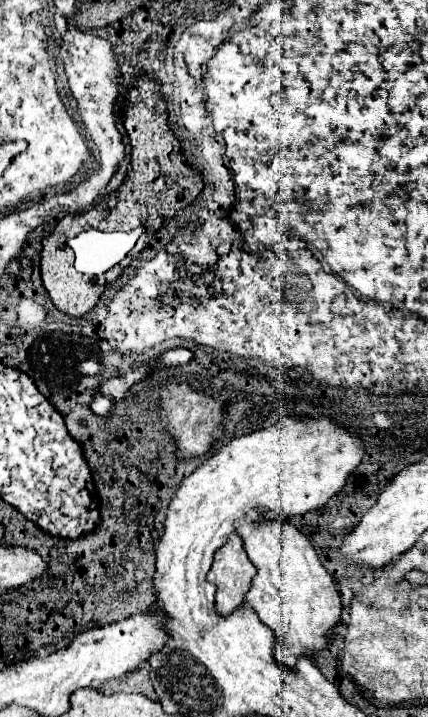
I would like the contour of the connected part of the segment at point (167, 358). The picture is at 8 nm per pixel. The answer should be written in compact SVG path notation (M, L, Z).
M176 348L176 350L168 350L160 356L162 362L166 362L168 368L176 368L176 366L182 366L182 364L188 364L194 360L194 354L190 350L184 350L184 348Z

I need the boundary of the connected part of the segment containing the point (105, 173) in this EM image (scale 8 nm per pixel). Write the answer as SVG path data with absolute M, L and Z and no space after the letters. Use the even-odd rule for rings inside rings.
M56 6L56 28L62 36L62 58L66 64L66 74L68 74L68 82L70 82L70 92L78 102L78 110L82 116L82 122L86 126L86 130L90 132L92 142L98 146L100 152L100 170L96 174L92 174L84 184L76 186L78 188L78 212L86 210L88 206L94 204L96 196L100 194L100 190L112 180L114 172L118 170L120 162L124 160L124 142L122 142L122 134L116 128L116 102L118 98L126 92L122 80L122 70L120 70L120 62L118 56L114 54L114 42L102 38L102 36L94 36L88 32L82 32L74 26L70 26L68 22L62 22L62 6Z

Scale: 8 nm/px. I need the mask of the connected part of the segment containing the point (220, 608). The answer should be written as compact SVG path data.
M230 536L214 554L214 564L208 572L208 580L216 586L216 612L222 616L232 614L244 602L254 574L256 568L244 552L242 538Z

